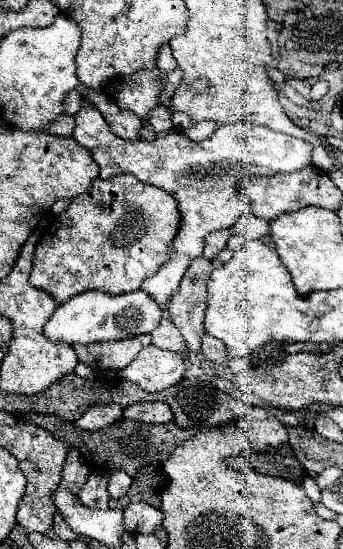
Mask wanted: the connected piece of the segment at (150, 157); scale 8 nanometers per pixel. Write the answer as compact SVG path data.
M82 103L80 113L76 115L76 127L72 137L92 153L92 159L100 167L100 177L108 179L118 173L132 173L142 183L160 187L178 201L180 213L184 219L180 225L180 233L174 239L174 253L160 271L142 283L142 289L150 293L156 303L166 309L170 295L178 291L178 283L194 257L202 255L204 237L212 231L230 227L242 213L250 211L248 197L244 193L246 181L254 181L258 177L270 177L276 173L294 173L302 171L312 161L312 145L272 131L262 125L252 123L228 123L220 125L214 135L206 141L194 143L180 131L170 131L166 135L156 137L154 143L146 143L144 139L126 141L116 137L102 113L90 105Z

